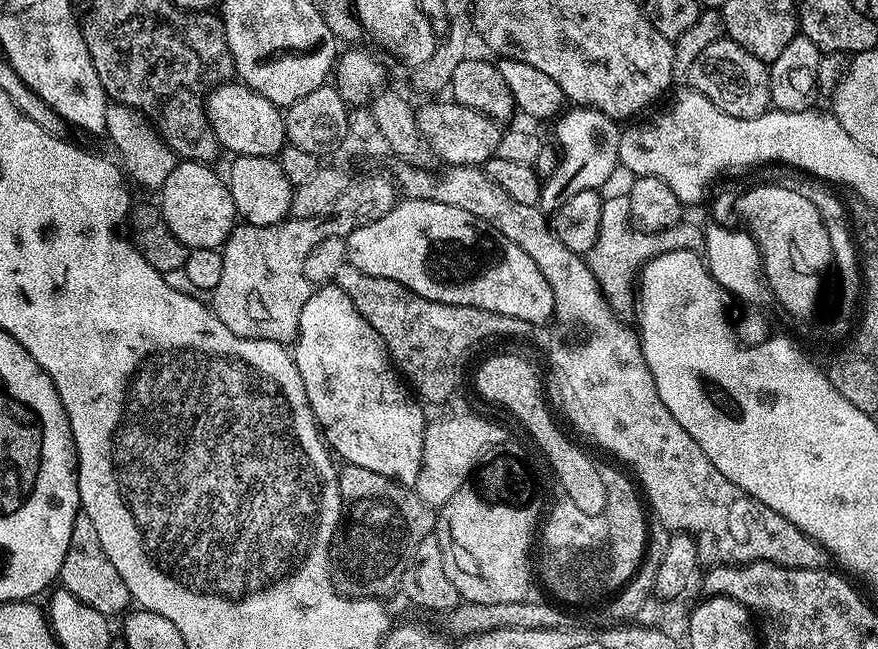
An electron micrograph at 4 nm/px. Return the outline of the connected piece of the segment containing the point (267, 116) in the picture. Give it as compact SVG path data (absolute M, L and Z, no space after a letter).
M243 82L224 83L217 83L206 97L208 121L213 134L216 135L217 145L223 151L225 148L226 151L232 152L233 157L275 157L286 144L281 109Z

